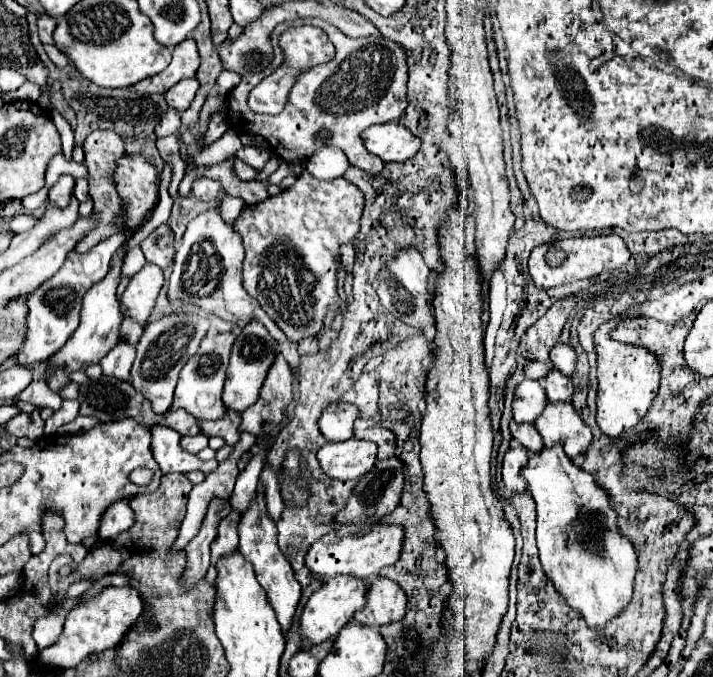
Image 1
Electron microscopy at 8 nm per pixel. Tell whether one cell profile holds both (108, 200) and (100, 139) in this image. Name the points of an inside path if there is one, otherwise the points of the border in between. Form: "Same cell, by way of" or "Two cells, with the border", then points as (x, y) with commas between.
Same cell, by way of (107, 170)

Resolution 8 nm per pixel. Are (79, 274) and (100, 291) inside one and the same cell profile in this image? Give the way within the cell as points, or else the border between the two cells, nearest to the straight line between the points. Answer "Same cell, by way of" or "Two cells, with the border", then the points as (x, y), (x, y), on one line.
Two cells, with the border (79, 325), (85, 294), (95, 282), (100, 282), (107, 275), (110, 263), (112, 263), (112, 257), (116, 253)

